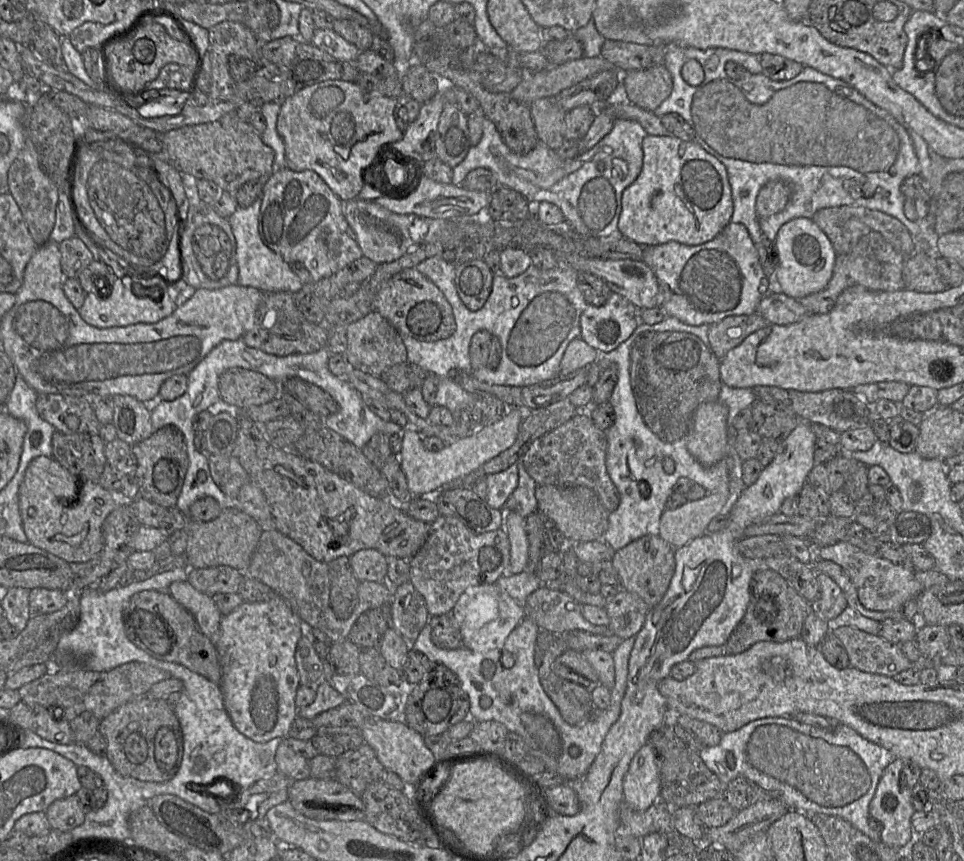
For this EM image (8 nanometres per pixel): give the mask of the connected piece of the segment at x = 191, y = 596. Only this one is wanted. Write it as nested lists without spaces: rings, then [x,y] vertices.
[[[188,581],[171,583],[168,593],[194,617],[200,631],[215,642],[222,614],[211,597],[197,591]]]

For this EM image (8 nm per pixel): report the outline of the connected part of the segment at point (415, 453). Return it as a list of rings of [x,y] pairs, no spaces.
[[[509,407],[498,420],[453,443],[446,443],[446,446],[440,451],[427,450],[422,442],[423,435],[415,428],[404,429],[403,446],[399,454],[400,469],[406,476],[412,496],[434,496],[438,492],[448,489],[455,480],[475,471],[508,449],[515,442],[523,419],[532,410],[528,407]]]

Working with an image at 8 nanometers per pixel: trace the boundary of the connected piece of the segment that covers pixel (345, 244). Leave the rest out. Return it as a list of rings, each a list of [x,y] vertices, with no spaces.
[[[275,169],[261,193],[258,230],[263,243],[287,263],[302,263],[313,282],[338,272],[363,254],[342,212],[342,201],[312,170]]]

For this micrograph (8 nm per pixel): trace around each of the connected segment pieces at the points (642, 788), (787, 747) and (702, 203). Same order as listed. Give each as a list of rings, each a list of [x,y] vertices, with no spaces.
[[[646,743],[633,757],[623,781],[624,804],[645,811],[660,798],[660,775],[653,746]]]
[[[794,717],[761,718],[735,731],[723,733],[719,744],[703,747],[699,755],[724,787],[733,779],[743,777],[754,789],[757,799],[778,799],[787,805],[789,810],[805,815],[826,814],[840,817],[872,841],[881,842],[880,834],[868,824],[869,804],[884,769],[896,757],[847,725],[836,724],[833,728],[825,729],[800,723]]]
[[[647,135],[642,142],[643,165],[637,179],[622,193],[618,228],[623,237],[644,247],[678,242],[697,246],[714,239],[731,221],[733,200],[725,166],[694,141]]]

